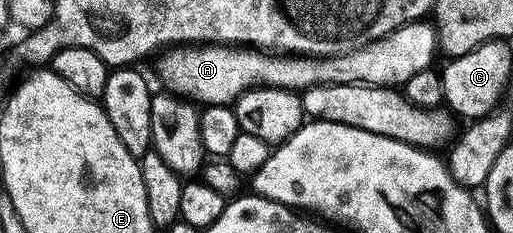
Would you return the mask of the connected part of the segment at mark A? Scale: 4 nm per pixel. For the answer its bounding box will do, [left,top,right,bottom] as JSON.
[160,20,438,106]

